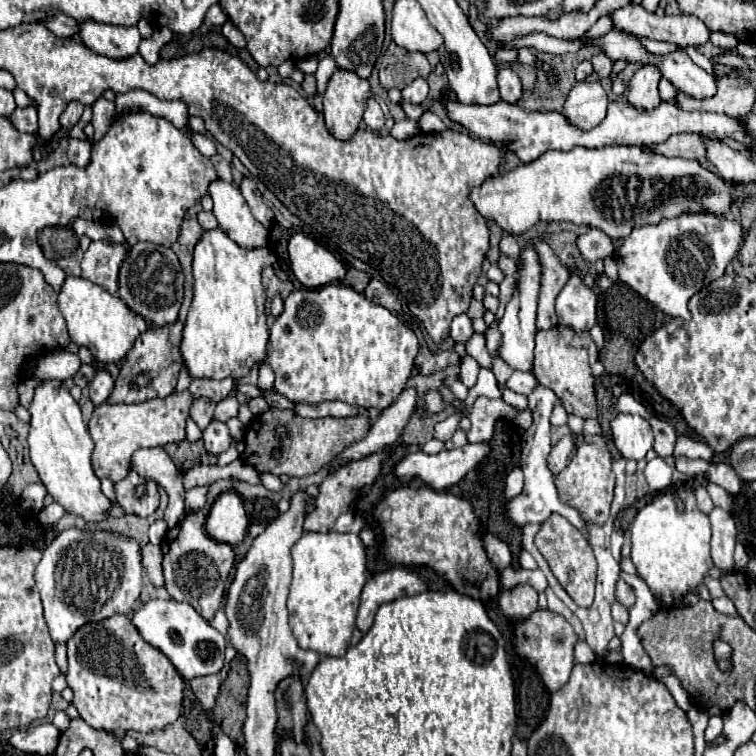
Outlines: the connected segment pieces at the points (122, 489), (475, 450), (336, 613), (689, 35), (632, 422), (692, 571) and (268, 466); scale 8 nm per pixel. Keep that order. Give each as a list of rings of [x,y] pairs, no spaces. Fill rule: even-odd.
[[[134,471],[116,483],[116,501],[126,513],[150,517],[158,509],[158,485]]]
[[[468,443],[460,449],[440,451],[436,455],[426,455],[424,451],[418,451],[404,457],[396,465],[396,475],[404,483],[418,475],[432,489],[444,491],[456,485],[468,471],[476,469],[486,459],[486,453],[490,453],[488,443]]]
[[[306,533],[302,539],[292,547],[292,583],[288,591],[288,615],[290,615],[290,629],[296,637],[298,645],[302,649],[312,649],[320,653],[322,657],[342,657],[348,649],[352,631],[354,631],[354,619],[356,609],[360,601],[360,591],[366,583],[366,553],[364,545],[358,539],[358,535],[352,533]]]
[[[626,5],[622,9],[616,9],[610,17],[614,25],[622,31],[636,33],[656,41],[676,43],[680,47],[686,47],[686,45],[700,47],[710,37],[710,31],[706,29],[704,21],[700,21],[694,15],[658,17],[656,13],[648,13],[640,5]]]
[[[620,413],[610,423],[610,427],[614,443],[626,459],[640,461],[654,447],[654,431],[650,429],[650,423],[640,415]]]
[[[686,489],[666,491],[642,507],[630,525],[630,539],[630,559],[636,565],[638,575],[646,581],[650,591],[662,595],[664,605],[674,605],[674,601],[684,597],[688,589],[700,585],[712,565],[710,519],[696,507],[694,493]]]
[[[268,409],[266,413],[254,417],[254,421],[246,427],[244,433],[244,453],[242,461],[254,467],[258,473],[272,475],[290,475],[290,477],[306,477],[318,473],[324,465],[336,459],[346,447],[356,441],[362,441],[370,429],[366,417],[320,417],[320,419],[304,419],[290,409]],[[278,427],[286,427],[286,437],[276,437]]]

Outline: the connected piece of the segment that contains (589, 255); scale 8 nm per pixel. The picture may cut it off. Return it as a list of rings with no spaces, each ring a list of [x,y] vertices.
[[[590,229],[588,233],[584,233],[582,237],[576,239],[576,245],[578,245],[582,257],[590,263],[614,253],[612,239],[606,233],[602,233],[600,229]]]

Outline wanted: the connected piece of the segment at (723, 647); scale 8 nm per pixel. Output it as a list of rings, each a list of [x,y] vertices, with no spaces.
[[[716,641],[714,643],[714,653],[716,653],[716,659],[718,659],[718,665],[722,671],[728,671],[730,669],[730,663],[728,663],[728,657],[730,657],[730,647],[722,641]]]

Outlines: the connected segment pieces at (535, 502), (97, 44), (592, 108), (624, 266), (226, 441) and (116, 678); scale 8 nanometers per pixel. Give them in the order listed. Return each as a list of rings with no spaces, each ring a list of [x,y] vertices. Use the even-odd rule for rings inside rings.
[[[536,385],[534,393],[528,395],[528,409],[530,409],[530,413],[532,413],[532,425],[530,425],[530,429],[524,433],[522,455],[520,455],[522,471],[524,471],[526,483],[524,483],[524,491],[522,491],[518,497],[514,497],[514,499],[508,501],[508,517],[510,517],[516,525],[524,527],[526,523],[544,523],[544,521],[550,517],[550,513],[560,513],[560,515],[566,517],[576,529],[580,529],[586,539],[590,539],[588,529],[586,529],[586,523],[584,523],[584,519],[580,517],[580,513],[578,513],[574,507],[570,507],[570,505],[566,505],[566,503],[562,503],[562,501],[558,499],[558,489],[556,489],[556,485],[554,485],[554,475],[550,473],[550,469],[548,469],[548,465],[546,465],[546,457],[550,455],[550,449],[552,449],[552,443],[550,443],[550,413],[552,413],[554,405],[556,405],[556,395],[554,395],[554,391],[552,391],[552,389],[546,389],[546,387],[542,387],[542,385]]]
[[[80,21],[78,35],[82,43],[106,57],[124,59],[138,51],[140,31],[138,27],[114,27],[114,25],[98,25],[96,21]]]
[[[598,81],[576,83],[564,103],[564,115],[580,129],[592,129],[606,117],[606,91]]]
[[[708,211],[682,213],[674,219],[662,219],[658,225],[632,229],[614,253],[614,259],[620,281],[666,315],[690,319],[688,299],[724,275],[726,265],[736,257],[742,241],[744,227],[736,219],[722,219]]]
[[[212,421],[206,429],[204,429],[204,437],[202,437],[208,453],[214,453],[214,455],[220,455],[222,451],[226,451],[232,443],[232,437],[230,437],[230,431],[226,427],[226,423],[220,423],[220,421]]]
[[[114,615],[106,621],[86,623],[82,629],[78,629],[78,633],[74,633],[74,637],[70,637],[66,679],[68,687],[74,691],[72,705],[78,709],[80,717],[98,731],[162,731],[168,725],[176,723],[176,719],[182,715],[182,675],[164,653],[160,653],[140,637],[128,615]]]

